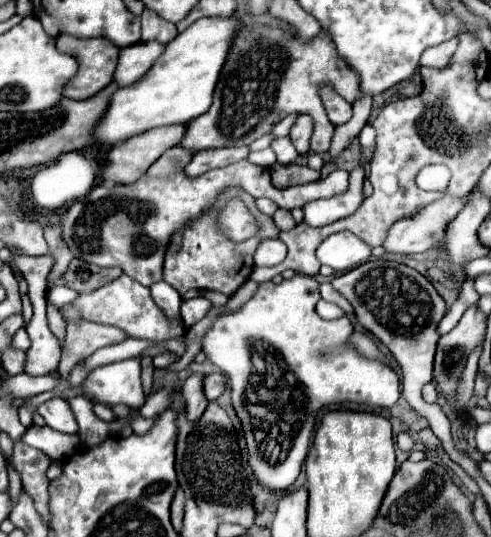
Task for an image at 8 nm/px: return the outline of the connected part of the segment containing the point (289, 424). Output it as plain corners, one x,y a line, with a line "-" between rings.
295,274
291,280
283,280
281,284
265,282
259,284
255,296
239,312
221,316
203,338
203,352
207,358
229,374
231,404
241,420
249,466
257,482
273,492
287,492
295,484
309,450
315,416
323,406
351,400
391,408
401,396
399,376
389,366
363,358
359,352
347,346
345,340
353,334
351,320
347,316
323,320
315,312
317,300
319,282
315,282
311,276

